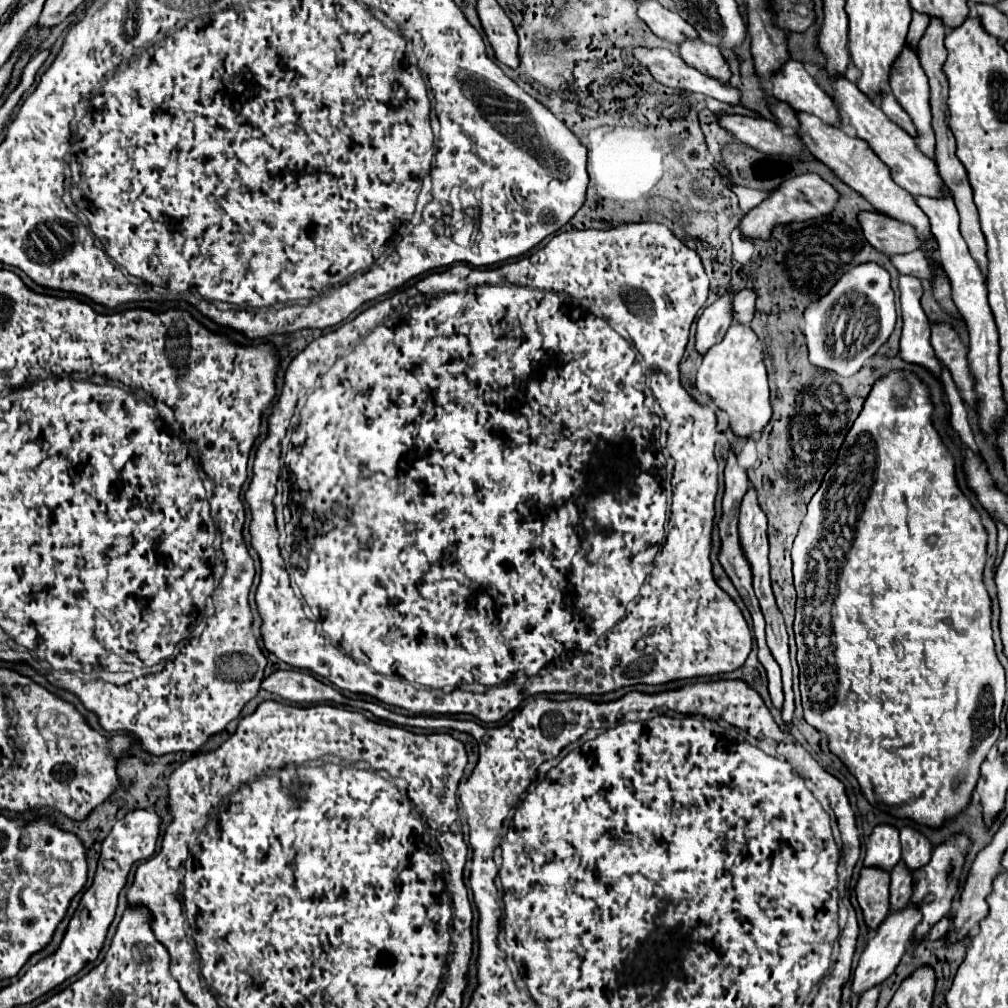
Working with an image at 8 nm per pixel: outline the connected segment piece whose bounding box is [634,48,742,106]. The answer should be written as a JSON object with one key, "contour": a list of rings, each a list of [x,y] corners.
{"contour":[[[634,48],[634,56],[644,66],[648,66],[650,74],[664,86],[706,94],[706,96],[712,96],[730,106],[740,104],[742,94],[738,88],[734,88],[730,84],[722,84],[720,80],[702,74],[700,70],[688,66],[678,54],[672,54],[666,48],[654,48],[654,50]]]}

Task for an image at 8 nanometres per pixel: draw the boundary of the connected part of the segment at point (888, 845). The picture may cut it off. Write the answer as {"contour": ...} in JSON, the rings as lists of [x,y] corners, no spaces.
{"contour":[[[880,824],[870,834],[864,866],[876,866],[880,870],[890,872],[900,862],[900,840],[898,830],[894,826]]]}

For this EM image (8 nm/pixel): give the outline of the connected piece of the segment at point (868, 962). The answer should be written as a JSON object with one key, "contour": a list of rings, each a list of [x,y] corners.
{"contour":[[[912,904],[898,914],[888,914],[888,918],[882,922],[882,926],[878,926],[876,934],[868,940],[868,944],[866,944],[862,956],[860,956],[860,962],[854,970],[852,984],[850,984],[852,994],[864,994],[866,990],[882,984],[896,970],[896,966],[900,964],[900,960],[906,952],[906,946],[912,938],[912,932],[918,926],[918,922],[920,922],[920,914],[918,914],[918,908],[912,906]]]}

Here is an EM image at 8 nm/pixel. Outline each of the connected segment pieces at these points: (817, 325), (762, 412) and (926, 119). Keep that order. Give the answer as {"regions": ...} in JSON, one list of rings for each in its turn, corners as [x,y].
{"regions":[[[[868,262],[848,270],[826,296],[816,298],[806,306],[802,332],[814,366],[840,376],[852,376],[886,344],[894,324],[896,306],[890,276],[882,266]]],[[[734,322],[724,340],[706,352],[698,368],[696,388],[728,414],[730,428],[738,438],[754,438],[756,434],[762,434],[772,418],[768,374],[762,358],[762,348],[758,346],[758,336],[744,324]]],[[[910,48],[898,56],[890,78],[892,94],[898,104],[912,116],[920,138],[916,140],[924,154],[934,158],[934,132],[930,126],[930,88],[920,60]]]]}

